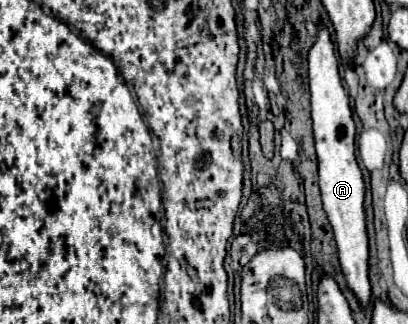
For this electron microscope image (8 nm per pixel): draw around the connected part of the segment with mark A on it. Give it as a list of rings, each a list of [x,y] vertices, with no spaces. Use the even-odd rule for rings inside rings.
[[[324,26],[318,30],[316,44],[310,48],[308,56],[308,72],[310,72],[310,92],[312,92],[312,122],[314,122],[314,142],[318,154],[318,170],[320,170],[320,190],[326,216],[332,224],[334,238],[338,244],[340,266],[346,276],[350,290],[360,300],[362,308],[370,302],[370,280],[368,280],[368,236],[366,236],[366,216],[364,216],[364,178],[362,170],[356,162],[356,126],[352,120],[350,98],[342,86],[338,74],[338,58],[334,52],[334,44]]]

